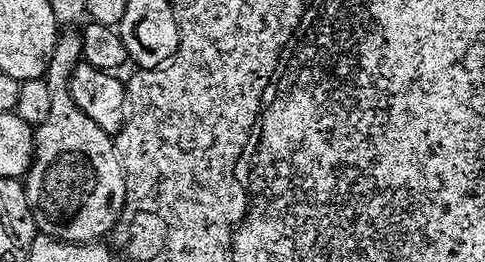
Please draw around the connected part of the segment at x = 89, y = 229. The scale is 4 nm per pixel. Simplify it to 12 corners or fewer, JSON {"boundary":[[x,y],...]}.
{"boundary":[[57,34],[22,182],[39,234],[94,243],[124,215],[113,136],[74,105]]}

